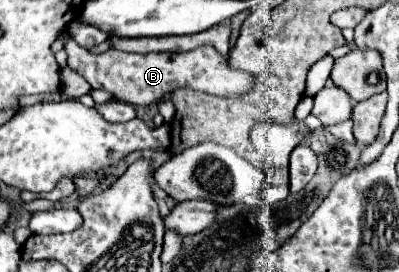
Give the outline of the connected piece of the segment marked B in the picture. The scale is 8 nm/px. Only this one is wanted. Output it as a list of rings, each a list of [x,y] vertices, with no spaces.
[[[66,40],[64,50],[68,52],[68,66],[86,78],[94,90],[108,90],[116,100],[124,100],[134,106],[156,104],[170,96],[176,88],[192,88],[222,98],[244,94],[250,90],[250,76],[240,76],[238,70],[230,70],[228,62],[216,52],[214,46],[204,44],[190,52],[150,52],[150,54],[130,54],[118,50],[106,50],[104,54],[92,54],[78,46],[74,40]]]

